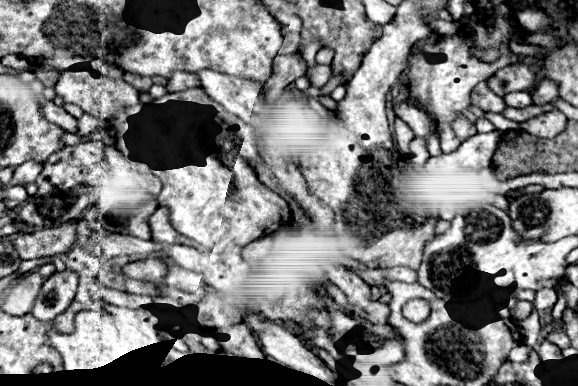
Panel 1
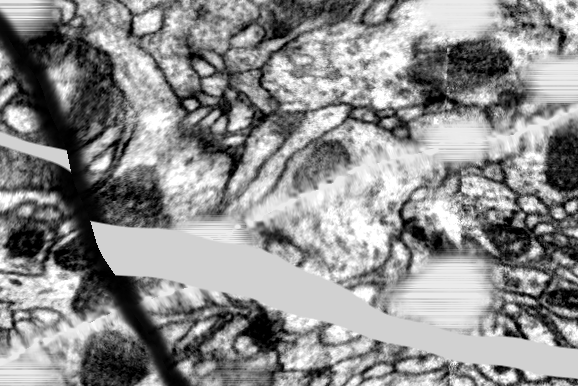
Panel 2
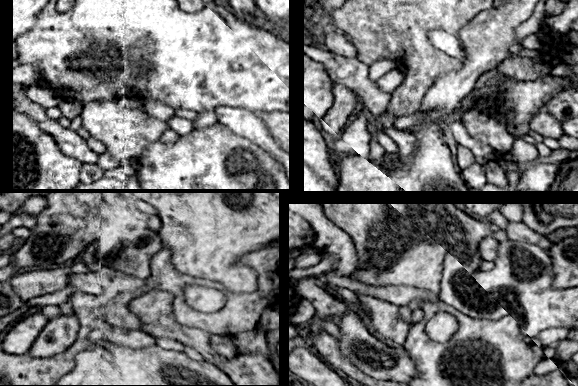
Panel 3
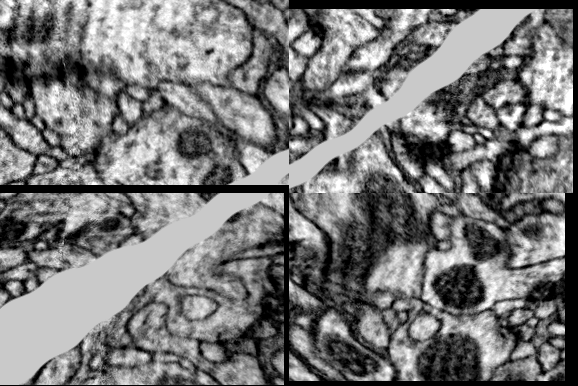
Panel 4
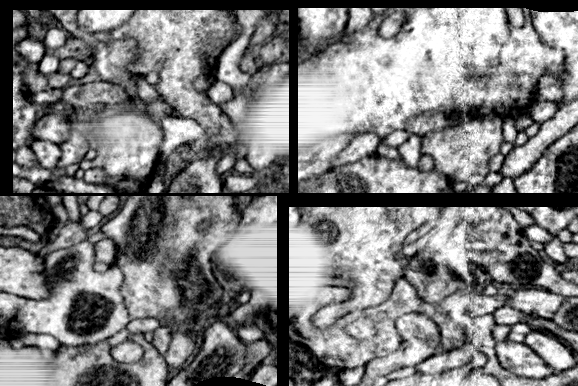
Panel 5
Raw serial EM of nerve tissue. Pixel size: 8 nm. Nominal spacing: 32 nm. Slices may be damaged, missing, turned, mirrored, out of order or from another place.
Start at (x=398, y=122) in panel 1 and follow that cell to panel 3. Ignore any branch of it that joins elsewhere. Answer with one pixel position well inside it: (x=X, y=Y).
(x=463, y=158)

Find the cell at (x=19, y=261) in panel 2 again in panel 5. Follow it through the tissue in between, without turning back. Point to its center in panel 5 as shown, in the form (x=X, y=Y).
(x=10, y=270)

